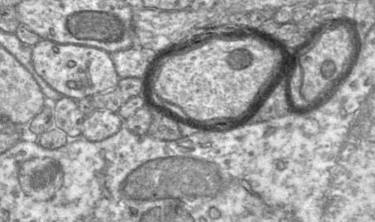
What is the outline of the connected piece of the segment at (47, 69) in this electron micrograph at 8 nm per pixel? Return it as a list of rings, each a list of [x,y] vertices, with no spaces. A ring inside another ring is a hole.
[[[41,39],[32,46],[32,62],[37,74],[62,96],[73,100],[92,97],[113,89],[120,78],[111,55],[103,49]]]

